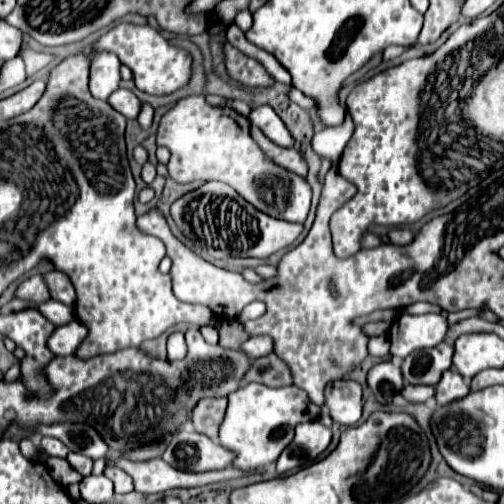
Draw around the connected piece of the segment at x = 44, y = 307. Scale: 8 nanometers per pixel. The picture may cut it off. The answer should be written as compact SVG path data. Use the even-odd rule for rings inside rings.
M46 301L46 303L42 303L42 305L38 305L36 307L50 323L54 323L56 327L58 325L64 325L64 323L70 323L72 319L74 319L74 309L72 307L68 307L68 305L62 305L62 303L58 303L58 301Z

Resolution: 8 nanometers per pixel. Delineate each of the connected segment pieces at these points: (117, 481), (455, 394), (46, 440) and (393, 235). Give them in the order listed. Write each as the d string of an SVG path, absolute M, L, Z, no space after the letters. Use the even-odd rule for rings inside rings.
M110 467L110 469L104 469L104 475L112 479L112 483L114 483L114 493L130 493L130 491L134 491L134 487L132 487L132 477L130 477L128 473L124 473L122 469Z
M456 369L444 371L444 375L440 377L440 381L434 389L436 389L434 399L438 405L448 405L448 403L458 401L470 393L470 387L464 383L462 375L456 373Z
M42 437L40 439L40 447L50 457L66 457L68 455L68 447L64 447L64 443L60 443L58 439L52 439L52 437Z
M392 229L388 233L388 239L394 245L406 245L406 243L410 243L414 239L414 233L410 229Z

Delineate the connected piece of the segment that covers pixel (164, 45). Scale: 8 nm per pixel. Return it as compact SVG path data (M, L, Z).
M120 23L118 27L112 27L108 33L104 33L96 41L98 49L112 51L120 57L120 61L132 69L136 87L152 93L152 95L166 95L182 85L188 83L190 79L190 55L184 49L178 49L170 45L156 29L150 25L132 25L132 23Z

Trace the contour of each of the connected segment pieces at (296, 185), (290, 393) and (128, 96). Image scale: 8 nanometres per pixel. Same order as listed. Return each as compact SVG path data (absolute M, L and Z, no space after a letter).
M204 95L184 97L162 115L156 143L172 153L168 175L176 183L222 181L270 217L292 223L304 223L308 217L312 199L308 181L270 161L250 137L250 121L230 107L210 107Z
M248 383L228 397L226 419L220 427L220 445L236 453L234 467L258 469L274 463L280 453L290 445L294 427L304 421L316 419L320 407L316 407L308 395L296 385L290 387L266 387L260 383Z
M116 89L110 97L108 97L108 103L118 111L122 113L126 119L136 119L138 117L138 111L140 111L140 101L138 97L128 91L128 89Z

